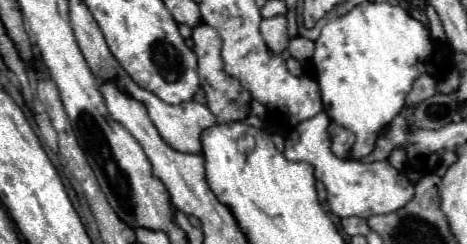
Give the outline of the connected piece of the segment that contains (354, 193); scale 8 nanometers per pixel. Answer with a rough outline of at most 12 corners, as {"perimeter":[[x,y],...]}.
{"perimeter":[[326,112],[300,122],[284,156],[308,162],[338,218],[404,208],[414,184],[388,162],[332,152]]}

